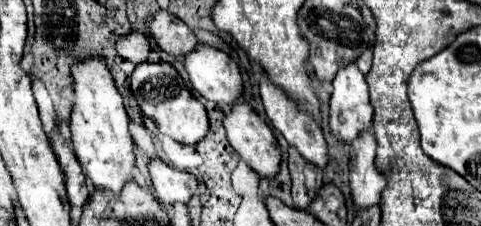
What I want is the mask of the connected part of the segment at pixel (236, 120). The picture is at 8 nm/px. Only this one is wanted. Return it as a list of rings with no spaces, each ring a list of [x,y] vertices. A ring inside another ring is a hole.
[[[245,102],[235,104],[227,118],[225,118],[225,130],[227,130],[227,140],[231,148],[261,176],[261,178],[275,178],[279,172],[281,164],[281,148],[273,136],[273,130],[253,112],[253,108]]]

